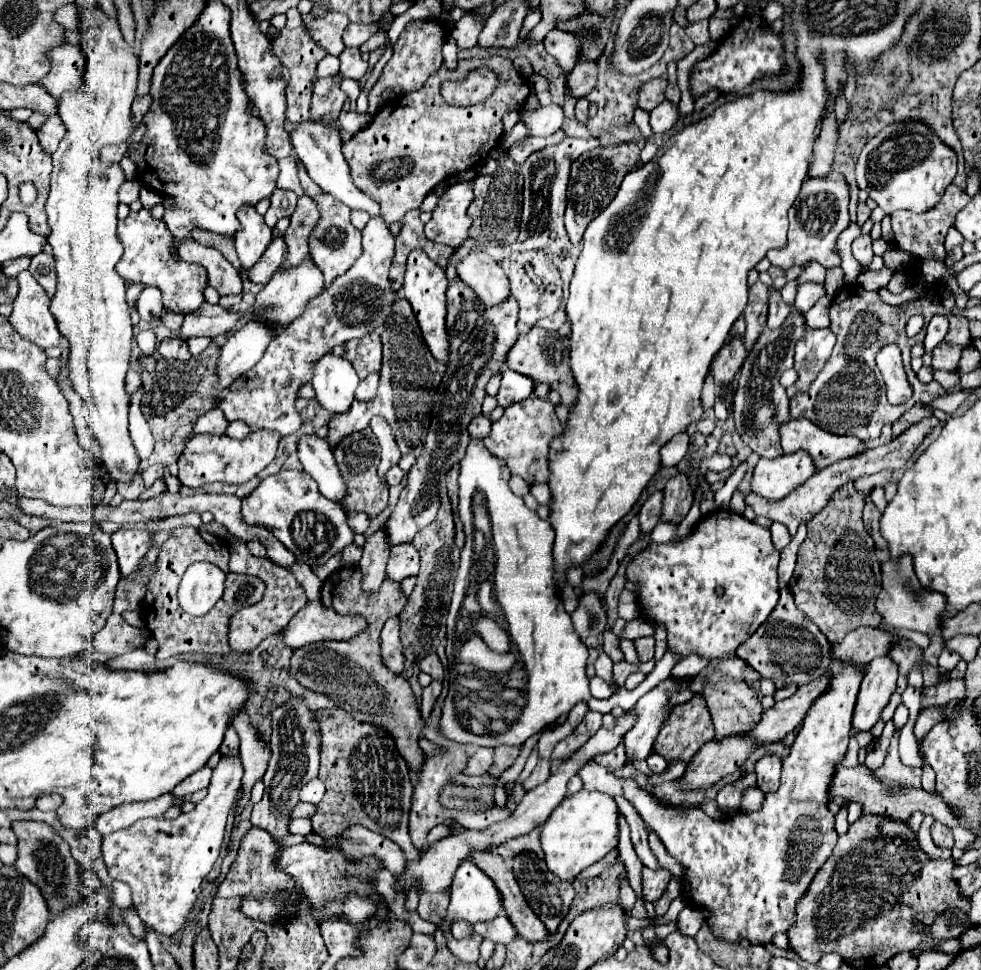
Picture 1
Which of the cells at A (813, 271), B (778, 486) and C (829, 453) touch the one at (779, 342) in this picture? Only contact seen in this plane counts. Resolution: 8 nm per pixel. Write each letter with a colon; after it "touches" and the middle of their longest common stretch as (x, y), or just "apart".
A: apart
B: touches (771, 458)
C: touches (780, 436)

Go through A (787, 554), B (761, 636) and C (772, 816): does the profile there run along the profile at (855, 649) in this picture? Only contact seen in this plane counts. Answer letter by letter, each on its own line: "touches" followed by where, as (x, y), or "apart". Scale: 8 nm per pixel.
A: apart
B: touches (830, 653)
C: touches (846, 662)

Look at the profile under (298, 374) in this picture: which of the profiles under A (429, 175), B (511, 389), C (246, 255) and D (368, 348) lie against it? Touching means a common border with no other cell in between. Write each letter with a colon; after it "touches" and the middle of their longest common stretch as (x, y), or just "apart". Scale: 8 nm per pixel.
A: touches (384, 219)
B: apart
C: apart
D: touches (351, 339)

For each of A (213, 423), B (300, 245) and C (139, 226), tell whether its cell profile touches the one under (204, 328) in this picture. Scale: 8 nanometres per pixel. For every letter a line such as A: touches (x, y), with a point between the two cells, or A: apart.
A: apart
B: apart
C: touches (195, 311)

